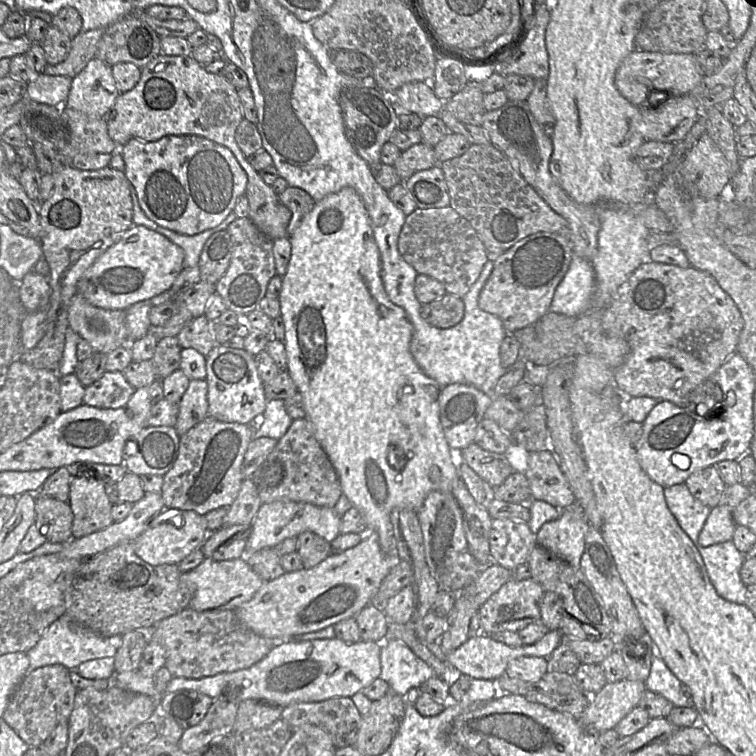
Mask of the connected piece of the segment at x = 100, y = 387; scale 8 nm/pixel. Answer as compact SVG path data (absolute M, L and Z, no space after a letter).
M105 372L100 379L85 388L83 404L118 409L126 405L135 391L136 388L128 383L122 372Z

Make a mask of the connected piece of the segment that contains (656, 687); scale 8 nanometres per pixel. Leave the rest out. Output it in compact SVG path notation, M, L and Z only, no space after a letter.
M656 654L652 658L651 668L644 681L646 690L658 693L676 707L693 706L680 690L681 681L671 672L661 657Z

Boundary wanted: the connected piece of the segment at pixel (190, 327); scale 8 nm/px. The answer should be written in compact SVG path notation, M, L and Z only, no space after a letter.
M204 315L194 318L176 336L180 346L193 348L205 357L217 345L213 332L213 323Z

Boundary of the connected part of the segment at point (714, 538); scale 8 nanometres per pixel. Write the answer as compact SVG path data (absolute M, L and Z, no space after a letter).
M725 505L711 508L698 538L702 546L706 547L732 540L736 527L732 509Z

